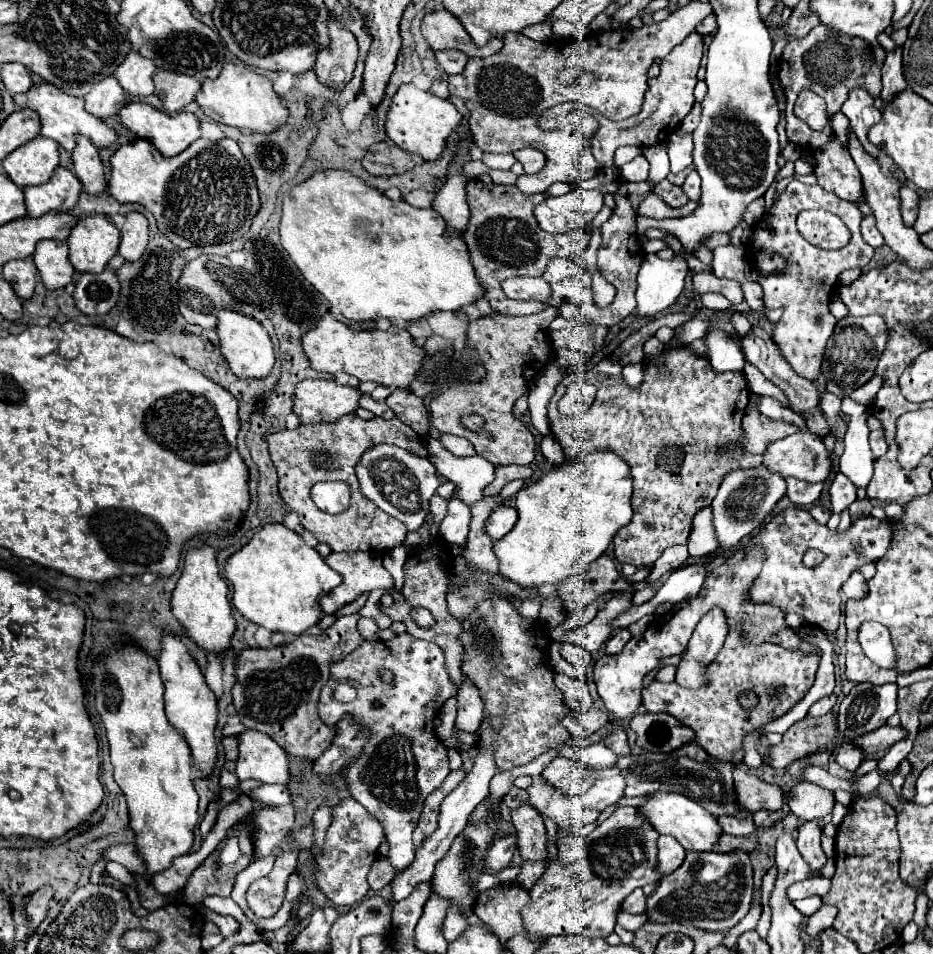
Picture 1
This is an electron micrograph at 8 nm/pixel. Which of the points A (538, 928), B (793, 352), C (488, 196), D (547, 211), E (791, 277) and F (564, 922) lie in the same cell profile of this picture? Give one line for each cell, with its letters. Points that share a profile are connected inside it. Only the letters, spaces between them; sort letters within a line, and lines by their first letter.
A F
B E
C
D

